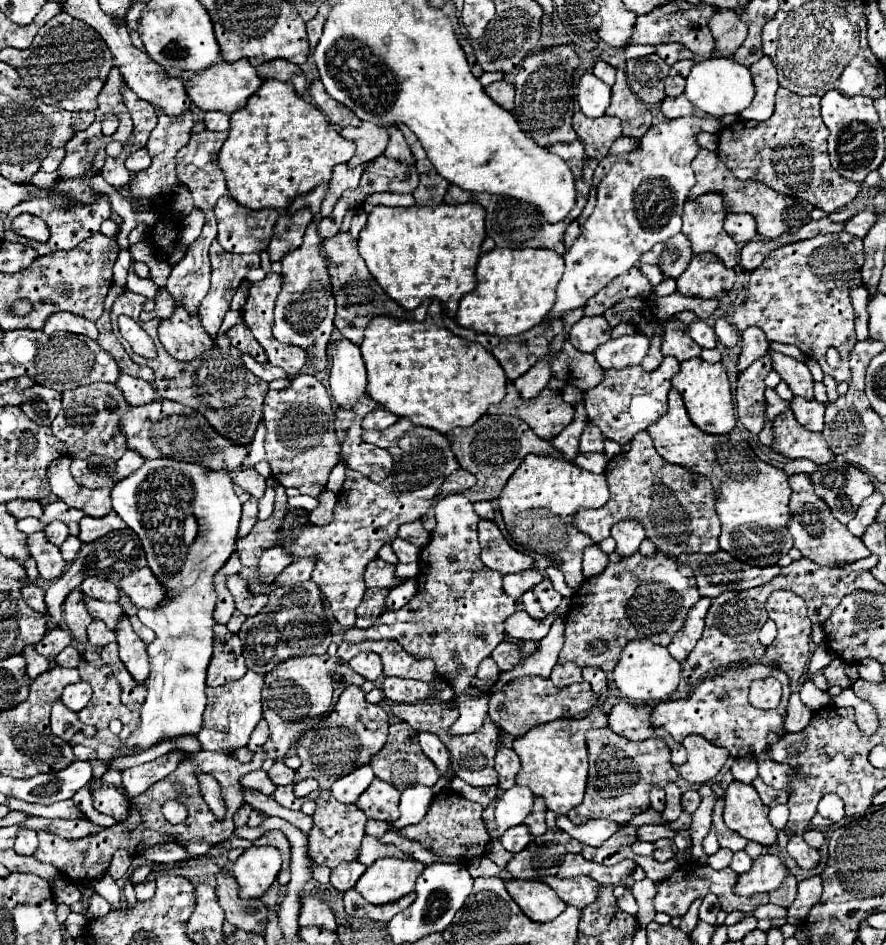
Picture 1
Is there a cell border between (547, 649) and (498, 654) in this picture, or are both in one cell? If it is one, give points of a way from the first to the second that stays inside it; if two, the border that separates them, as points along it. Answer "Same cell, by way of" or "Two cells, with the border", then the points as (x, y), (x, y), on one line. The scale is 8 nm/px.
Two cells, with the border (500, 672), (511, 671), (525, 657), (531, 655), (534, 648), (536, 648), (536, 642)

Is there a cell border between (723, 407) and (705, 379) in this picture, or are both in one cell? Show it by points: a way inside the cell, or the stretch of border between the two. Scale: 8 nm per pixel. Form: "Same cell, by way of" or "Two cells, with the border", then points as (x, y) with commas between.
Same cell, by way of (709, 393)

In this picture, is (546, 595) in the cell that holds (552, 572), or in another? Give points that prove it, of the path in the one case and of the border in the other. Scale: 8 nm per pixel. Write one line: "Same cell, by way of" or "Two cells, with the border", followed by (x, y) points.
Two cells, with the border (545, 575), (549, 577), (554, 589), (558, 591), (558, 593), (560, 593), (560, 595), (562, 595), (562, 597), (564, 598)

